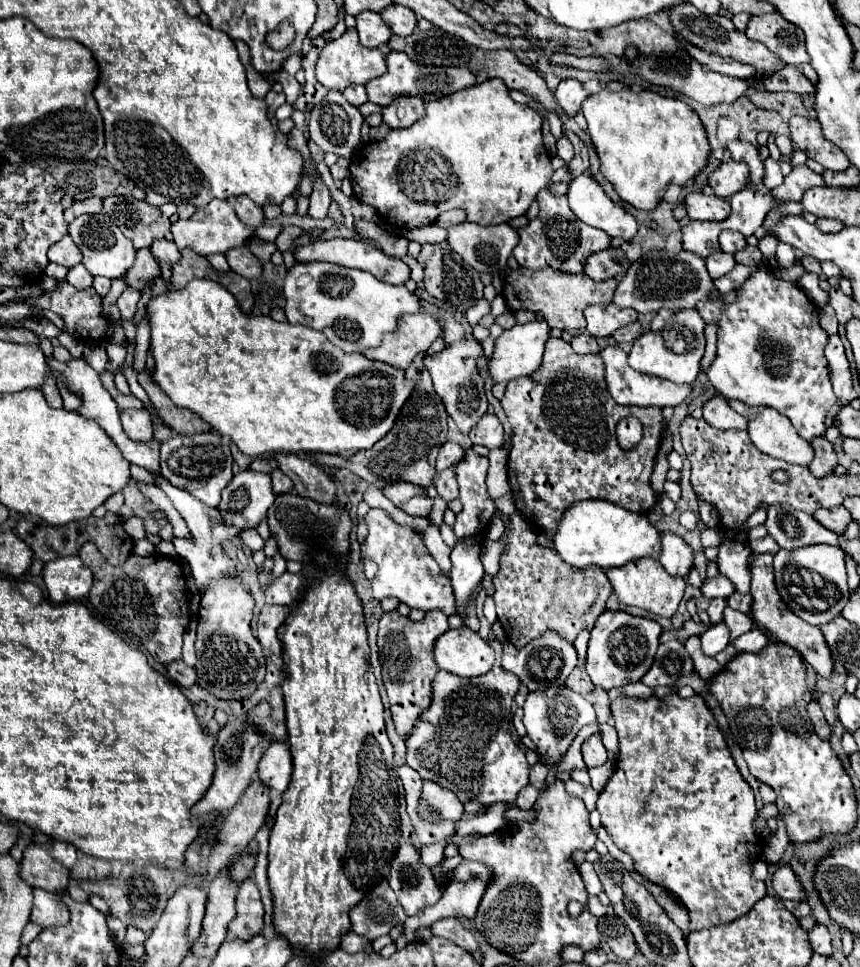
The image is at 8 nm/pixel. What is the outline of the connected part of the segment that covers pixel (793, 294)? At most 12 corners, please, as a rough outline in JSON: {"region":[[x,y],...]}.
{"region":[[760,268],[720,326],[706,376],[808,442],[842,404],[828,334],[796,282]]}

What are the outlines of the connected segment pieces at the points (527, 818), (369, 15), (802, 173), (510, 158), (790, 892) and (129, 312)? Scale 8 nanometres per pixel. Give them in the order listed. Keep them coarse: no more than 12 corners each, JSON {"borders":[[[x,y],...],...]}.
{"borders":[[[508,808],[504,818],[508,824],[534,822],[536,810]],[[378,12],[356,16],[360,42],[370,48],[384,46],[392,36]],[[796,166],[774,188],[782,202],[800,202],[808,188],[824,186],[824,178],[808,166]],[[502,80],[356,150],[354,196],[398,228],[524,216],[542,116]],[[790,866],[774,872],[772,888],[782,900],[806,900]],[[126,288],[118,298],[124,320],[136,314],[140,294],[136,288]]]}

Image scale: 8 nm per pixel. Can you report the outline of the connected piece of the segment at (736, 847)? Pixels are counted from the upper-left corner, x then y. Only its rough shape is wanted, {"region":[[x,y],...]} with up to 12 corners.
{"region":[[694,694],[614,700],[598,812],[690,930],[766,896],[754,792]]}

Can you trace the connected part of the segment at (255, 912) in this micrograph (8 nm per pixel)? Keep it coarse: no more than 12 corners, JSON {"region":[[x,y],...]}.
{"region":[[252,878],[240,884],[228,930],[250,940],[264,930],[264,906]]}

